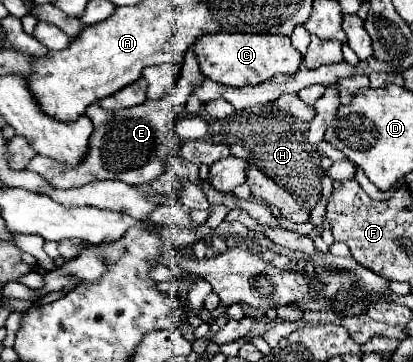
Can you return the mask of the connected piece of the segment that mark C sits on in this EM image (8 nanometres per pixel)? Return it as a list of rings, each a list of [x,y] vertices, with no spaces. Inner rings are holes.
[[[209,33],[209,35],[201,35],[195,41],[193,51],[197,55],[201,73],[229,87],[259,85],[275,75],[293,75],[301,65],[301,53],[291,45],[291,39],[277,35]]]

